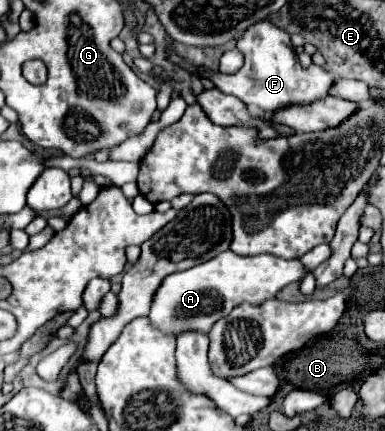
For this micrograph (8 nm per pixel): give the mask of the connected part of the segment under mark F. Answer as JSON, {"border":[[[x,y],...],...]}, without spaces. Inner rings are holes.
{"border":[[[268,19],[258,21],[250,25],[246,31],[242,31],[236,39],[236,47],[244,53],[246,63],[240,71],[226,75],[226,73],[214,73],[204,67],[196,67],[184,57],[180,57],[174,49],[168,51],[168,61],[180,65],[182,69],[196,73],[202,79],[210,79],[222,93],[238,97],[246,107],[258,109],[258,111],[276,111],[278,107],[286,107],[286,103],[310,103],[314,99],[322,99],[328,95],[330,85],[334,83],[336,75],[332,71],[326,71],[318,65],[312,65],[310,69],[304,69],[298,63],[298,56],[294,51],[294,45],[290,41],[290,35],[270,23]]]}

